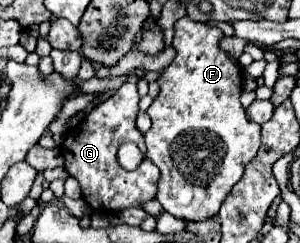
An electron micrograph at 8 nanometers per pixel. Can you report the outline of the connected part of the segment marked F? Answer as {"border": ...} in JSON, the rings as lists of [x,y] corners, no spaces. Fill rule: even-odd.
{"border":[[[182,17],[176,21],[174,25],[174,41],[172,41],[172,47],[176,49],[176,57],[174,61],[160,73],[160,79],[158,79],[158,85],[160,85],[160,93],[158,97],[152,101],[152,105],[148,107],[148,115],[152,119],[152,127],[150,131],[146,133],[146,157],[158,165],[162,177],[160,177],[160,183],[158,183],[158,201],[162,203],[162,207],[178,217],[178,219],[184,219],[184,221],[206,221],[206,219],[212,219],[218,215],[218,209],[222,205],[222,201],[226,199],[226,195],[230,193],[230,189],[242,179],[244,175],[244,167],[254,159],[258,147],[260,147],[260,125],[252,123],[248,117],[246,117],[246,109],[242,107],[240,103],[240,93],[242,93],[242,65],[238,63],[238,59],[234,59],[230,53],[226,53],[222,47],[220,47],[220,41],[224,39],[224,31],[216,29],[216,27],[208,27],[204,23],[196,23],[188,17]]]}

